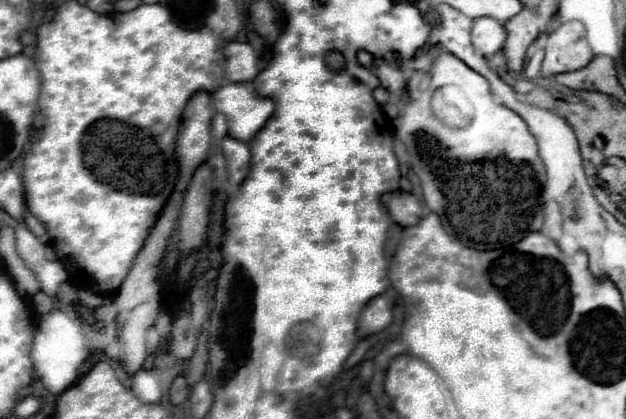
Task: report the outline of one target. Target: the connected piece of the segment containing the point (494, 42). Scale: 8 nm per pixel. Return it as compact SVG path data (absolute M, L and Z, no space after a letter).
M488 17L474 19L472 45L480 55L492 57L494 53L498 53L502 49L504 41L506 41L506 29L500 21L488 19Z

